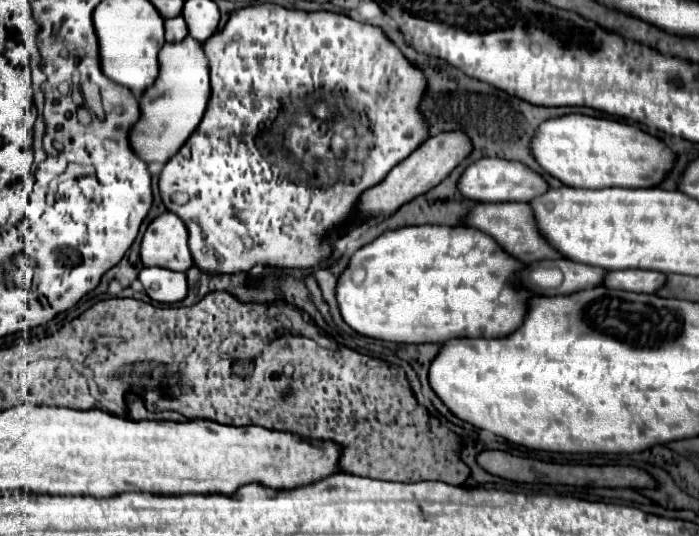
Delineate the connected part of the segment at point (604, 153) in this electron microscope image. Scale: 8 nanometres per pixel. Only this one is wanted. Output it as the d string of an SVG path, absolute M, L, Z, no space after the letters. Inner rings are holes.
M567 114L539 124L539 132L531 138L531 152L547 174L567 186L579 188L651 188L663 180L675 160L665 142L645 134L637 126L585 114Z

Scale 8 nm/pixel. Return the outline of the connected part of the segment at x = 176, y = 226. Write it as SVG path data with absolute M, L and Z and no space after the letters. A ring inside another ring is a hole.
M165 212L145 230L141 240L141 260L145 266L161 266L185 272L193 266L189 250L189 232L179 216Z

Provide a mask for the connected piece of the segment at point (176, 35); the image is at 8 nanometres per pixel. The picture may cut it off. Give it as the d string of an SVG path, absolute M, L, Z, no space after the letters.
M175 16L175 18L165 20L165 40L167 42L179 42L187 34L189 34L189 30L187 30L187 24L185 24L183 16Z

